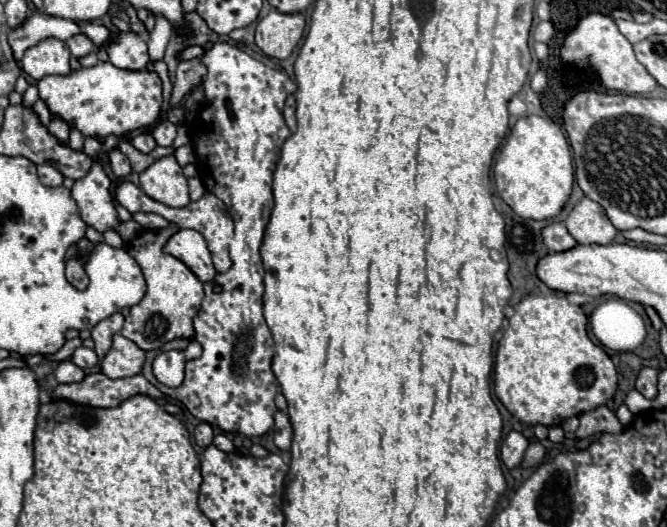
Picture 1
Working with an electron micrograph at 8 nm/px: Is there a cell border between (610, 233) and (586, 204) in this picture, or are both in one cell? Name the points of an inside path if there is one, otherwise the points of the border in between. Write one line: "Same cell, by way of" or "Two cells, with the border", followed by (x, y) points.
Same cell, by way of (601, 235), (597, 224)

